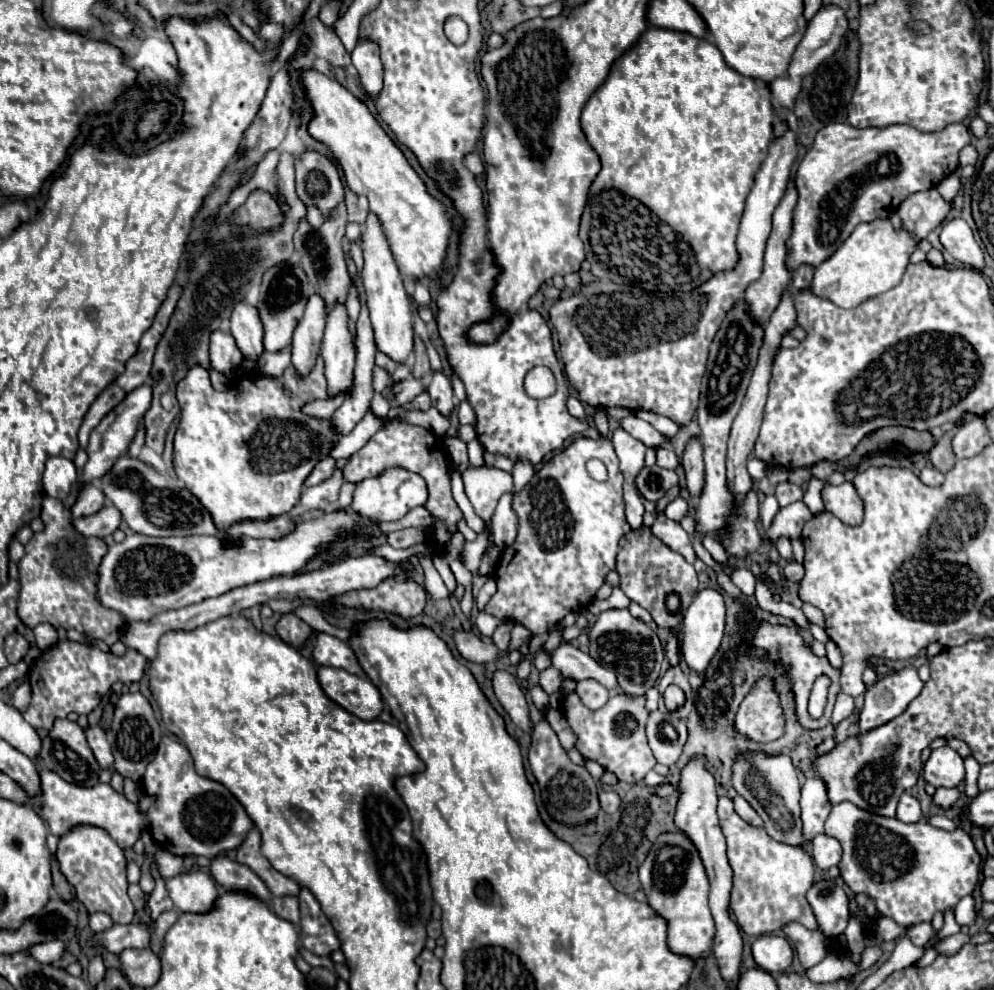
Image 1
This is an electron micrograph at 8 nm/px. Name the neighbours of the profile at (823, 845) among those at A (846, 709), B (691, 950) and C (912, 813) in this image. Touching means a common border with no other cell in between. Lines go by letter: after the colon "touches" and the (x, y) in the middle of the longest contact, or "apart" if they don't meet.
A: apart
B: apart
C: apart

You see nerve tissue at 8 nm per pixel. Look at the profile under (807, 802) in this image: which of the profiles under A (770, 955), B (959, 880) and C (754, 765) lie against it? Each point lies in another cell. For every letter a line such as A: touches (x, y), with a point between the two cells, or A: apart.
A: apart
B: touches (827, 818)
C: touches (800, 812)

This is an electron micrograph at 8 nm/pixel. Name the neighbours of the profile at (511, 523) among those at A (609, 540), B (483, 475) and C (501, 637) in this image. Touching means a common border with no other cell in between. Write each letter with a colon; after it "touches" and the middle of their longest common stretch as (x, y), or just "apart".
A: touches (517, 519)
B: touches (497, 503)
C: apart

